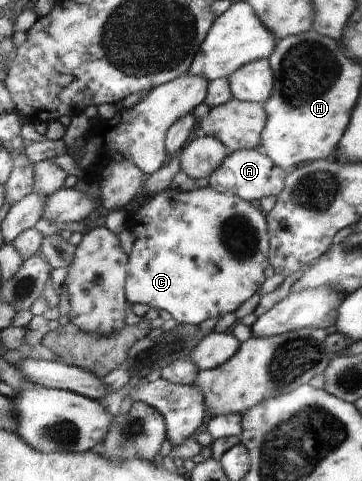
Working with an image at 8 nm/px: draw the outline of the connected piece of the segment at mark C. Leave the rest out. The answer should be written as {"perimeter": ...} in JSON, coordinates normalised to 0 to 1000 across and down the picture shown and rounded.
{"perimeter":[[[583,387],[533,397],[467,391],[453,393],[439,403],[420,401],[409,412],[401,412],[384,439],[367,443],[367,451],[373,457],[373,472],[367,472],[373,501],[359,526],[359,568],[348,588],[351,617],[365,632],[401,632],[412,638],[431,638],[436,644],[456,642],[494,672],[547,678],[566,663],[616,659],[624,651],[649,649],[688,617],[718,605],[718,597],[735,580],[732,559],[740,555],[746,497],[732,443],[702,430],[693,420],[666,414],[660,407],[594,397]]]}

